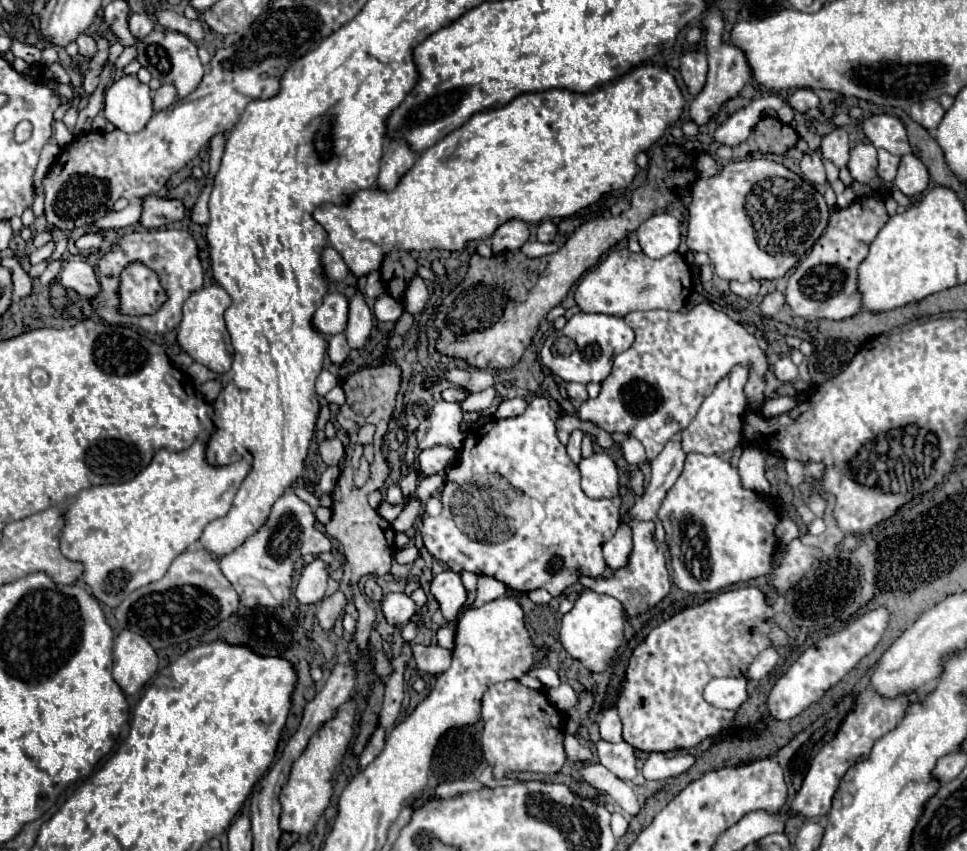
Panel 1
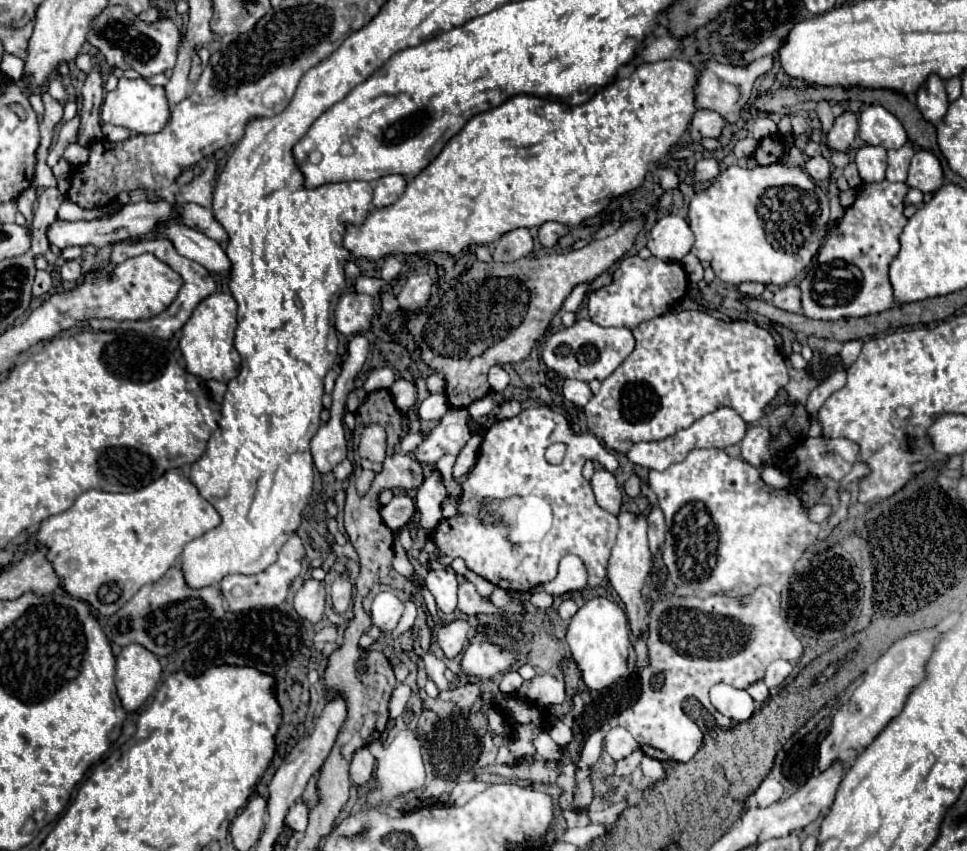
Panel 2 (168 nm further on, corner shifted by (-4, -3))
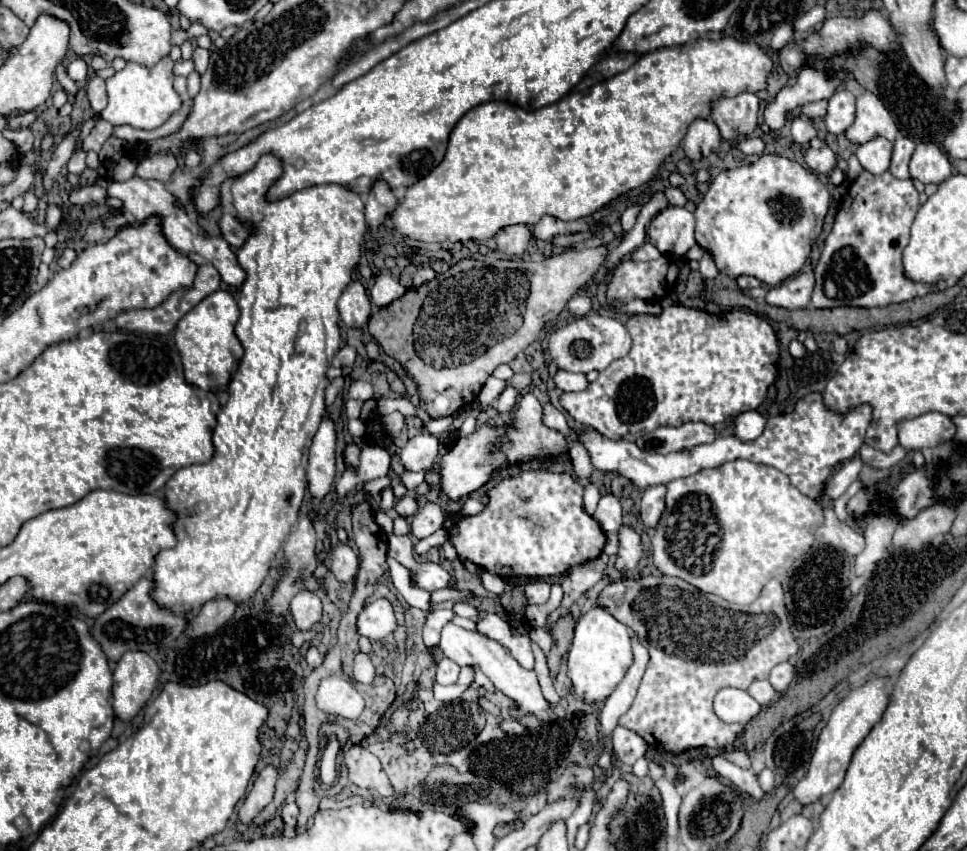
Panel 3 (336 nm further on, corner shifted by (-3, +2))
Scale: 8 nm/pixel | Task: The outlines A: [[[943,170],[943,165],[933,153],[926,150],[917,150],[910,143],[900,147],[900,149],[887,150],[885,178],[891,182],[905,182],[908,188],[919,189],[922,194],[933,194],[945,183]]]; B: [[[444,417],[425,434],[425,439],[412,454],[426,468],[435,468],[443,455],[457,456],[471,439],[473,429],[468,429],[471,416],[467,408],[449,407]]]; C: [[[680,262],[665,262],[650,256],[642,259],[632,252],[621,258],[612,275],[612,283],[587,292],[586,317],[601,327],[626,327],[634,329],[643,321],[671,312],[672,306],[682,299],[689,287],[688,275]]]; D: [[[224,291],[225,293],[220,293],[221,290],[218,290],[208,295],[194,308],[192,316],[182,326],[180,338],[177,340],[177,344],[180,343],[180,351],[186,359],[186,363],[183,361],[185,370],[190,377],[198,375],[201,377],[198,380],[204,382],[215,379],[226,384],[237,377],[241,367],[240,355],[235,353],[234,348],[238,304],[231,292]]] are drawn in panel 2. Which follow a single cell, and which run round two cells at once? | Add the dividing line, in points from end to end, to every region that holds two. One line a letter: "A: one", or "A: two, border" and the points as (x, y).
A: two, border (916, 149), (910, 159), (905, 181)
B: one
C: one
D: one

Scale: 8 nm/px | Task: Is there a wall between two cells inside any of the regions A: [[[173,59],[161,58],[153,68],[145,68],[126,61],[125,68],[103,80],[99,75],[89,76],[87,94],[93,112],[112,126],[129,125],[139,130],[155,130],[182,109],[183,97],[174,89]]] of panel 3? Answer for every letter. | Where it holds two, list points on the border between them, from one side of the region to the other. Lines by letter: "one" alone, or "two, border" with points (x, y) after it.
A: two, border (106, 80), (107, 103), (99, 112), (99, 115)

